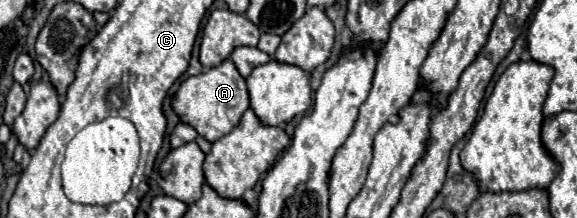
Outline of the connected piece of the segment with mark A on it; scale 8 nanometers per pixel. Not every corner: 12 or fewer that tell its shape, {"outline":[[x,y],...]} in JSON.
{"outline":[[226,59],[188,77],[172,105],[210,143],[248,109]]}

